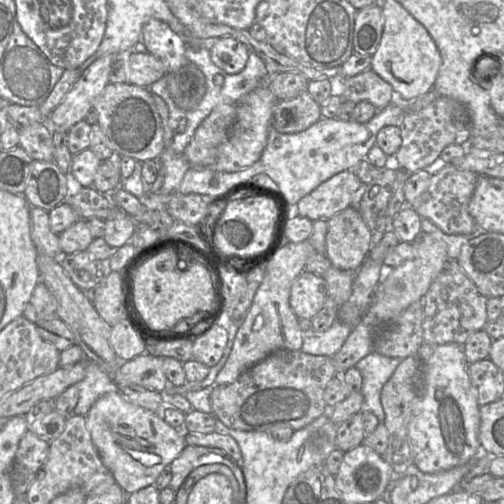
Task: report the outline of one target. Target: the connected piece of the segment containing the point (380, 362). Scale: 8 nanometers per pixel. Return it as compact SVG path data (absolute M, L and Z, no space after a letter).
M373 351L355 365L362 376L361 394L364 398L364 409L373 413L379 423L384 422L385 419L380 400L382 388L391 378L401 360Z

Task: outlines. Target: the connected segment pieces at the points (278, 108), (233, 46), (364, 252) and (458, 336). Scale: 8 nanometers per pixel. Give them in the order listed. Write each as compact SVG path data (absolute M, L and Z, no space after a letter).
M305 90L293 98L276 102L272 112L272 126L281 133L297 133L321 118L321 106Z
M231 37L214 38L209 52L212 62L229 74L241 72L250 54L245 44Z
M348 207L328 219L326 256L338 269L357 272L370 252L371 232L360 211Z
M449 259L424 296L424 319L422 324L424 343L432 345L456 343L463 345L472 333L484 329L488 322L487 299L478 291L457 260Z

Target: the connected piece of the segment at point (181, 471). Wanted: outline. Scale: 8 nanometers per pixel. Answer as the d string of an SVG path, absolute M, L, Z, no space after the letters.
M187 445L169 465L172 470L172 479L169 486L172 490L177 493L187 476L197 467L207 464L205 457L211 454L218 454L225 458L228 456L224 450L217 447Z

